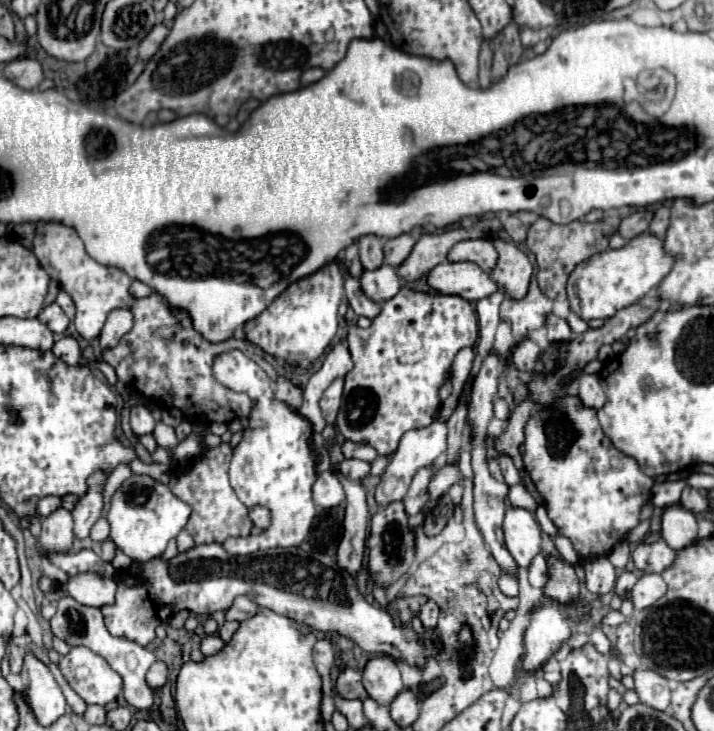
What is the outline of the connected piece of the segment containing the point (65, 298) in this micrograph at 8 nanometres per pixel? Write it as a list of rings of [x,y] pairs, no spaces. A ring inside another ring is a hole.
[[[60,290],[60,292],[58,292],[56,304],[60,304],[60,308],[66,312],[66,316],[68,316],[70,320],[74,318],[74,302],[72,302],[72,298],[70,298],[64,290]]]

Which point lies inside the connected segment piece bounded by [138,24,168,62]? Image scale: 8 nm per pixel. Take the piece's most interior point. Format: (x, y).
(150, 45)

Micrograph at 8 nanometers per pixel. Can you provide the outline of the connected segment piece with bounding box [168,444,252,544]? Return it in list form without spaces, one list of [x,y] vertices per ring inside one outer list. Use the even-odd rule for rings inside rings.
[[[220,444],[216,448],[206,448],[192,464],[180,468],[178,472],[172,470],[172,478],[170,478],[168,486],[180,500],[184,500],[192,508],[192,516],[186,524],[186,530],[190,532],[190,536],[194,538],[196,544],[222,544],[230,536],[248,536],[252,532],[252,522],[248,518],[248,508],[238,500],[234,488],[228,482],[230,458],[232,458],[232,448],[228,444]]]

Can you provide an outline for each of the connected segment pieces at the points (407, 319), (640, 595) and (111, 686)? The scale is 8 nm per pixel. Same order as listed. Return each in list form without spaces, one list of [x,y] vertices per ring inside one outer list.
[[[402,288],[392,300],[386,300],[382,304],[382,312],[372,320],[370,328],[358,328],[358,326],[352,326],[348,330],[348,348],[350,348],[350,354],[352,354],[352,360],[354,360],[354,368],[352,372],[346,374],[346,384],[344,384],[344,400],[342,400],[342,408],[338,412],[338,420],[336,420],[336,428],[342,432],[342,436],[346,440],[352,440],[352,442],[364,442],[364,444],[370,444],[378,450],[378,454],[392,454],[396,448],[398,448],[398,442],[402,438],[404,432],[408,430],[414,430],[414,428],[424,428],[428,426],[434,418],[436,418],[436,412],[440,408],[440,398],[438,398],[438,390],[440,386],[444,384],[444,380],[448,378],[448,372],[450,372],[450,364],[456,356],[456,352],[464,346],[474,346],[478,340],[478,320],[476,320],[476,312],[472,308],[472,304],[460,296],[444,296],[444,294],[424,294],[424,292],[414,292],[414,290],[408,290],[408,288]]]
[[[644,574],[632,588],[632,604],[636,610],[650,608],[660,596],[664,596],[666,584],[660,574]]]
[[[74,646],[60,658],[58,666],[68,684],[86,700],[86,704],[106,706],[122,692],[122,678],[102,656],[94,654],[86,646]]]

